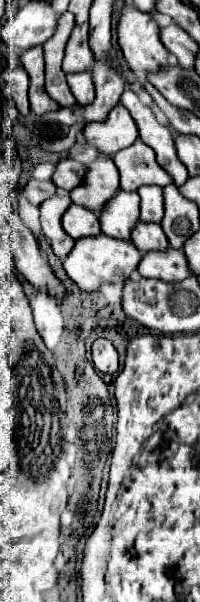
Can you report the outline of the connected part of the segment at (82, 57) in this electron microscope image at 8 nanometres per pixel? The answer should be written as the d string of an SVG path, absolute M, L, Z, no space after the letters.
M88 23L84 25L76 25L70 33L70 39L66 43L66 51L64 51L64 63L62 69L66 73L78 73L78 71L86 71L94 61L94 55L88 47Z

